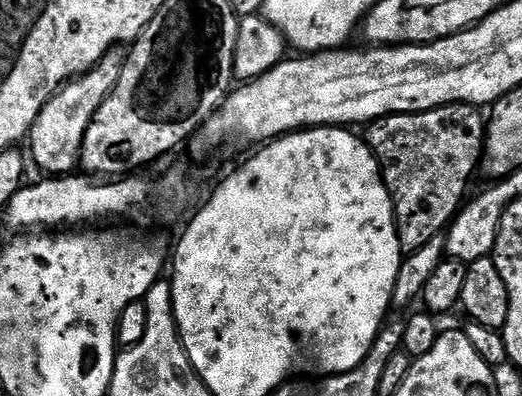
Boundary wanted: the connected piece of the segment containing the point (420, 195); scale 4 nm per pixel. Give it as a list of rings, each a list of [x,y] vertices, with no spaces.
[[[442,105],[424,113],[393,113],[366,126],[366,143],[379,161],[395,205],[395,226],[404,254],[440,236],[464,204],[467,184],[483,155],[485,117],[479,113],[474,105]]]

